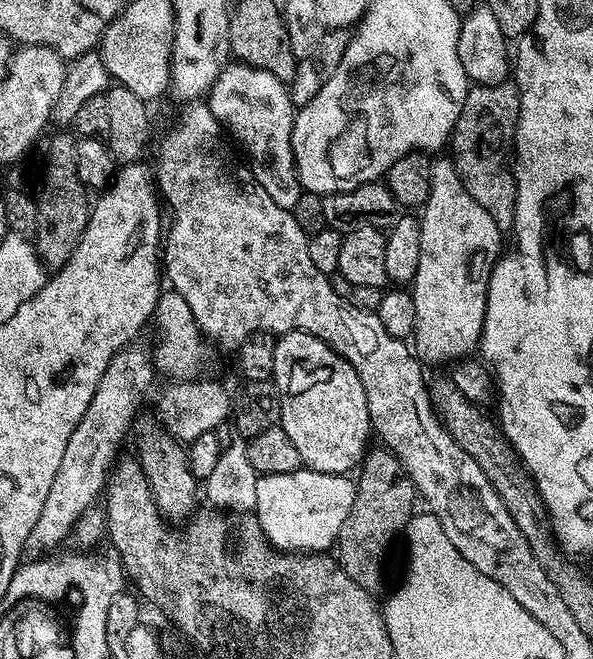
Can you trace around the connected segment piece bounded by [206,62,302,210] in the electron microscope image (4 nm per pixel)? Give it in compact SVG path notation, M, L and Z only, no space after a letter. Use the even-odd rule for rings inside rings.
M229 62L214 82L206 103L214 118L220 121L230 136L232 131L231 139L236 139L244 147L248 155L247 167L258 186L262 186L262 190L266 190L266 194L270 194L278 206L295 209L295 204L302 197L302 189L300 176L296 172L296 159L292 153L294 107L289 85L274 78L274 74L266 74L266 70L258 70L249 64Z

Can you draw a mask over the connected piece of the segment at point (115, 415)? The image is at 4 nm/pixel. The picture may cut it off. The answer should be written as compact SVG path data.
M136 347L122 349L112 359L110 366L106 366L106 374L102 382L98 382L98 390L94 390L94 398L90 398L90 406L86 414L82 414L82 422L78 422L74 434L70 434L58 474L54 474L50 494L46 494L42 514L38 514L38 522L32 531L31 539L34 542L36 540L46 546L60 543L68 531L71 533L77 527L76 519L95 502L96 495L99 492L101 495L117 459L116 447L123 442L136 414L136 406L154 377L154 360L149 349L147 352L144 348Z

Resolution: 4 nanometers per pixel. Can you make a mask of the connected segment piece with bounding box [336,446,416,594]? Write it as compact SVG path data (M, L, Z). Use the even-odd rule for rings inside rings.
M382 446L365 453L358 472L361 474L356 478L354 503L336 541L336 558L343 572L354 582L376 594L384 584L384 559L388 556L388 547L392 539L405 531L415 511L416 491L400 460Z

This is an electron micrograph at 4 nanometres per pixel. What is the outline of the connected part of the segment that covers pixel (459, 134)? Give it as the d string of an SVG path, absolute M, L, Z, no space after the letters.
M515 83L472 84L462 102L462 114L458 114L458 122L450 137L450 159L456 165L456 173L462 178L466 190L470 190L474 202L478 202L478 206L482 206L482 210L486 210L486 214L494 218L501 230L511 229L512 215L516 212L516 178L509 160L514 152L519 113L520 91Z

